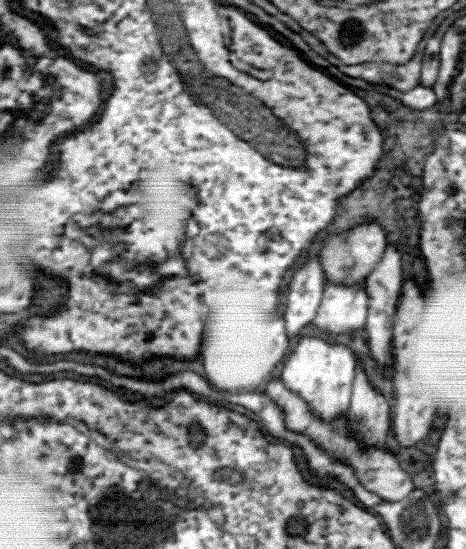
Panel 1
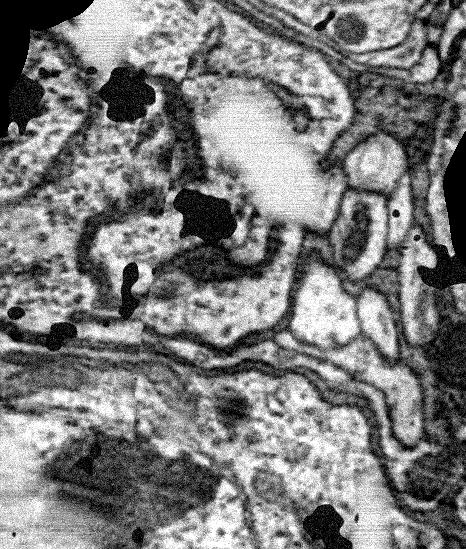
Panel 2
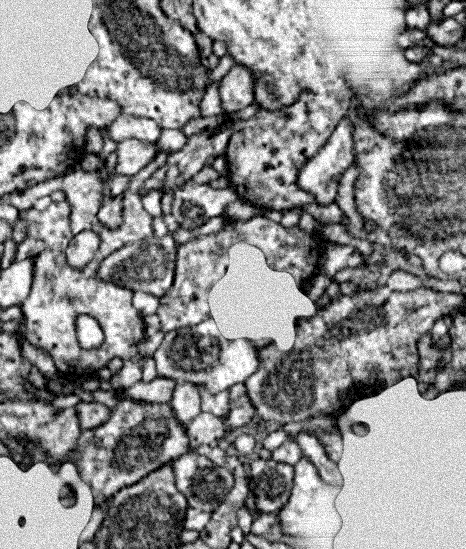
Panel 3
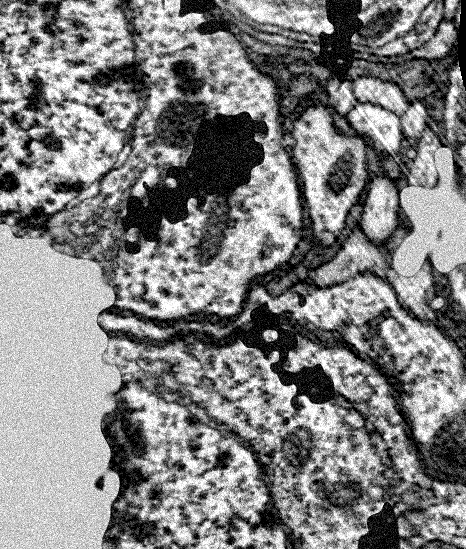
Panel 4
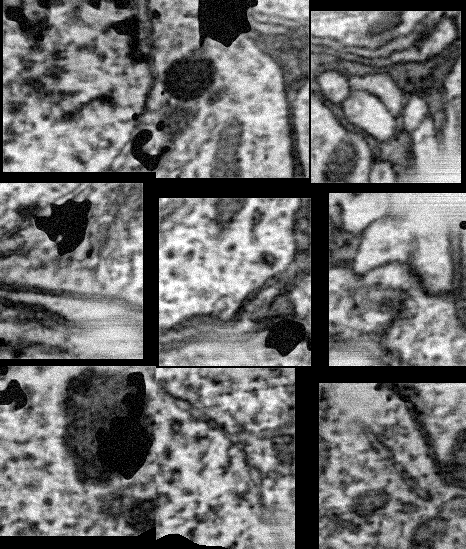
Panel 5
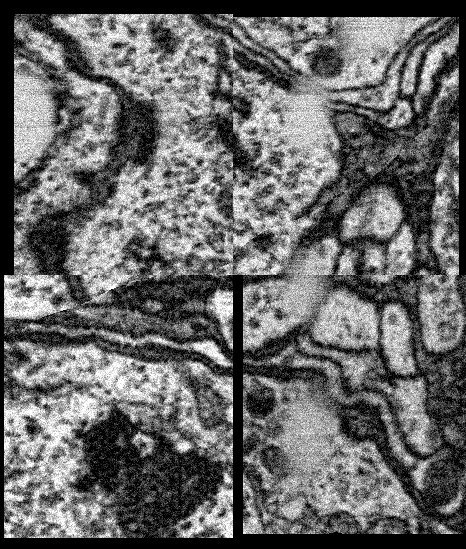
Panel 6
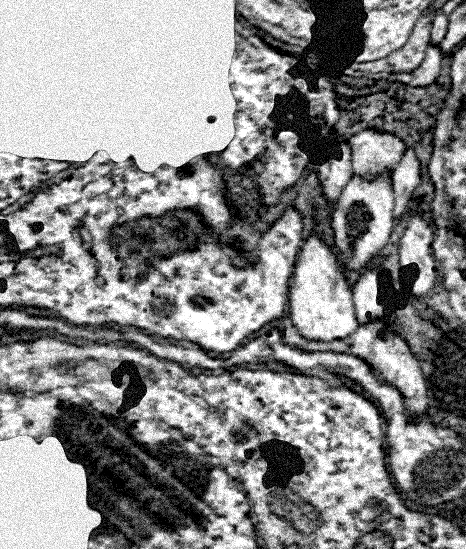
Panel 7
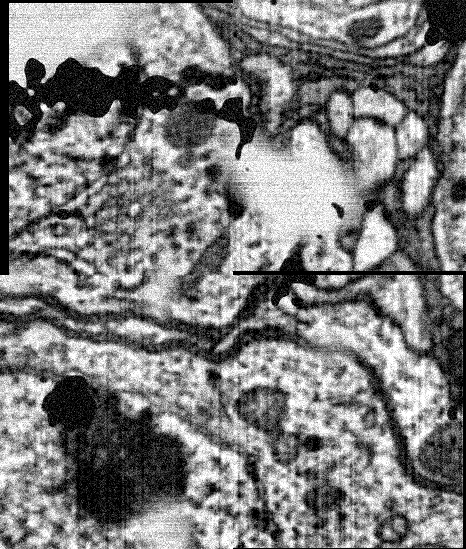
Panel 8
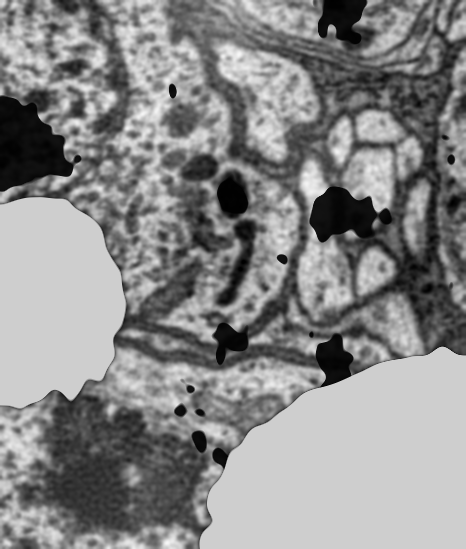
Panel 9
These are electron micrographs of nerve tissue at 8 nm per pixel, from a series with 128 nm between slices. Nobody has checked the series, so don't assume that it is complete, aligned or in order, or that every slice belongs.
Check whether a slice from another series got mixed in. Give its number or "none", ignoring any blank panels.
3

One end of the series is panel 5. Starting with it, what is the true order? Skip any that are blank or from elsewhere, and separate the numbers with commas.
5, 4, 8, 9, 7, 2, 6, 1

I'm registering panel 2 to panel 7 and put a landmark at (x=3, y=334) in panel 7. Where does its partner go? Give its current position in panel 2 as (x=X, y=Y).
(x=2, y=345)

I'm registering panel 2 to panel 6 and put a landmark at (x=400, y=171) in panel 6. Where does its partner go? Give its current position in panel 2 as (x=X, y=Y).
(x=393, y=152)

